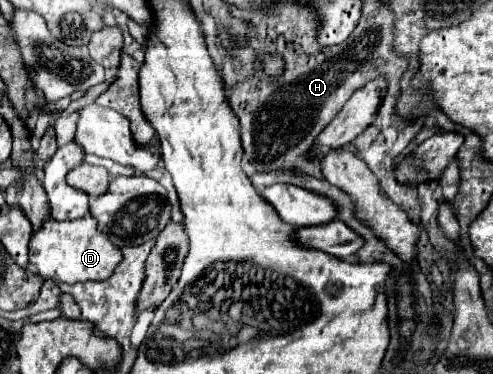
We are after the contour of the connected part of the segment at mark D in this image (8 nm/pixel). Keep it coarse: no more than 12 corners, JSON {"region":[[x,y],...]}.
{"region":[[93,216],[45,220],[31,266],[65,284],[107,280],[123,252]]}

